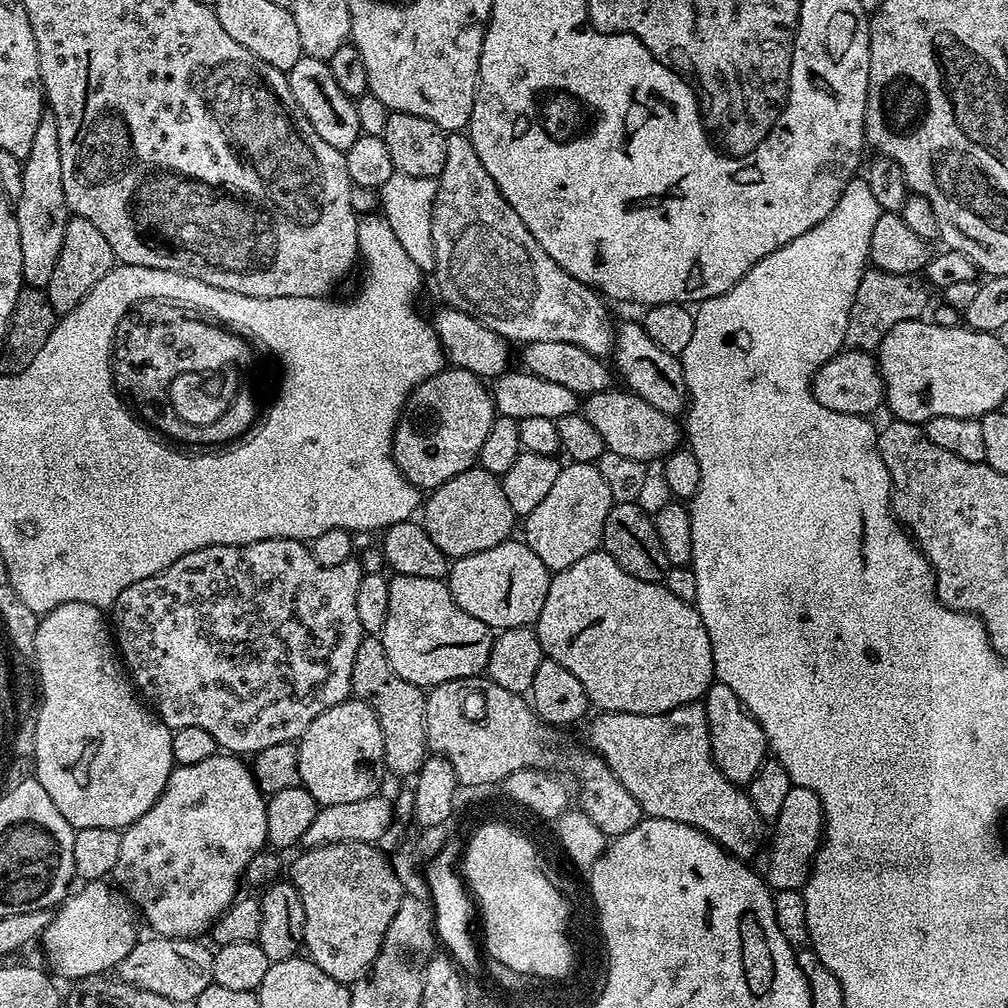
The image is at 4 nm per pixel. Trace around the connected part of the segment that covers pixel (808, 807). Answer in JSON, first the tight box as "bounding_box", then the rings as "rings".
{"bounding_box":[754,784,824,891],"rings":[[[795,784],[786,794],[781,813],[774,821],[774,834],[770,836],[767,856],[760,854],[755,857],[754,867],[765,883],[773,891],[803,889],[811,872],[812,862],[823,841],[824,811],[821,800],[814,794],[812,788],[798,787]]]}

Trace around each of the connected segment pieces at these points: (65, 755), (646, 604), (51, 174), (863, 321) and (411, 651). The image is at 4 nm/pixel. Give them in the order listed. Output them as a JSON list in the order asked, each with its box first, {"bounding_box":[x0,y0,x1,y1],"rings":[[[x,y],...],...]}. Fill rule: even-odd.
[{"bounding_box":[34,602,174,830],"rings":[[[66,602],[54,610],[43,613],[40,616],[40,625],[34,638],[36,654],[34,657],[34,667],[40,677],[40,713],[38,714],[38,726],[36,727],[36,752],[34,755],[34,778],[50,794],[50,799],[54,801],[54,806],[70,822],[72,827],[85,828],[86,826],[106,826],[107,828],[119,828],[121,830],[128,827],[146,810],[154,806],[154,802],[162,794],[166,782],[170,778],[174,767],[172,758],[172,733],[173,729],[166,727],[159,716],[152,711],[151,707],[138,695],[119,655],[114,643],[113,633],[110,631],[109,621],[105,613],[99,608],[86,602]]]},{"bounding_box":[534,550,716,714],"rings":[[[597,550],[586,554],[574,566],[566,566],[566,570],[555,573],[552,576],[550,586],[546,590],[546,602],[542,602],[542,614],[538,614],[534,629],[538,642],[541,643],[543,655],[549,660],[558,662],[558,666],[566,666],[578,682],[582,682],[582,690],[586,690],[589,705],[605,712],[625,712],[626,714],[662,714],[674,710],[678,706],[695,704],[703,701],[704,695],[708,693],[708,687],[714,682],[716,676],[716,658],[714,655],[714,646],[710,642],[708,628],[702,622],[699,607],[693,606],[689,601],[682,598],[674,598],[670,590],[665,588],[663,583],[655,584],[654,582],[642,582],[634,578],[634,574],[626,574],[614,558],[603,550]]]},{"bounding_box":[14,114,70,289],"rings":[[[45,114],[38,122],[34,143],[27,160],[23,161],[22,195],[14,202],[18,222],[18,242],[22,242],[22,278],[30,288],[47,289],[54,265],[58,262],[58,250],[62,250],[62,238],[70,219],[66,194],[62,190],[62,154],[58,146],[56,119]]]},{"bounding_box":[845,267,929,352],"rings":[[[869,267],[861,275],[858,290],[852,294],[852,304],[846,310],[845,345],[857,352],[879,349],[882,338],[886,338],[886,334],[890,334],[890,330],[898,326],[898,322],[918,320],[925,315],[929,307],[927,291],[929,292],[929,289],[919,275],[890,274],[883,272],[881,268]]]},{"bounding_box":[379,575,493,690],"rings":[[[393,575],[390,586],[390,607],[386,610],[386,626],[379,638],[384,643],[386,658],[398,674],[414,686],[431,690],[436,684],[454,678],[479,676],[487,669],[493,629],[478,622],[458,602],[443,579]]]}]

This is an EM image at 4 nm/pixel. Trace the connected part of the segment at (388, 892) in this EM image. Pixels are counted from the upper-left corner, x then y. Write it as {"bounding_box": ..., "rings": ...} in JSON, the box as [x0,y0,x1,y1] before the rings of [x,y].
{"bounding_box":[290,842,405,986],"rings":[[[338,842],[301,851],[301,856],[290,864],[290,883],[298,890],[302,898],[302,910],[306,914],[303,947],[307,959],[316,964],[318,970],[330,974],[330,978],[349,986],[371,969],[382,946],[382,938],[386,938],[386,930],[390,922],[394,922],[394,914],[398,914],[398,906],[405,897],[391,859],[387,855],[384,857],[378,849],[376,844]]]}

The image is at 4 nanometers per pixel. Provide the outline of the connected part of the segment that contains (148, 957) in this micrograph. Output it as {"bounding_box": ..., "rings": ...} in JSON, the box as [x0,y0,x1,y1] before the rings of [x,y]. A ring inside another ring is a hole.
{"bounding_box":[115,935,214,1006],"rings":[[[153,935],[152,940],[137,939],[134,950],[122,958],[115,968],[115,975],[124,984],[150,990],[150,994],[162,994],[178,1006],[191,1005],[212,984],[214,974],[214,952],[207,943],[199,944],[196,938],[183,940],[173,936]]]}

